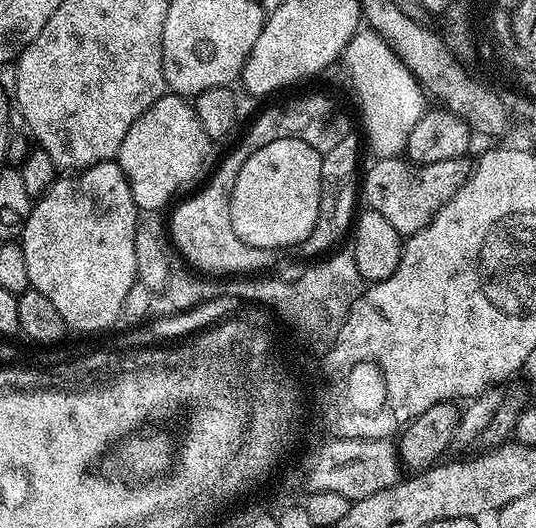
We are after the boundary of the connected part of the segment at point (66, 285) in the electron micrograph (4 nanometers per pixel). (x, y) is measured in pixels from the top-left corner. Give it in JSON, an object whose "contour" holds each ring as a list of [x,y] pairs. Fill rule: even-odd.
{"contour":[[[117,162],[63,175],[33,201],[20,237],[30,287],[56,306],[67,329],[102,332],[119,323],[124,297],[138,279],[134,239],[139,219],[130,183]]]}

